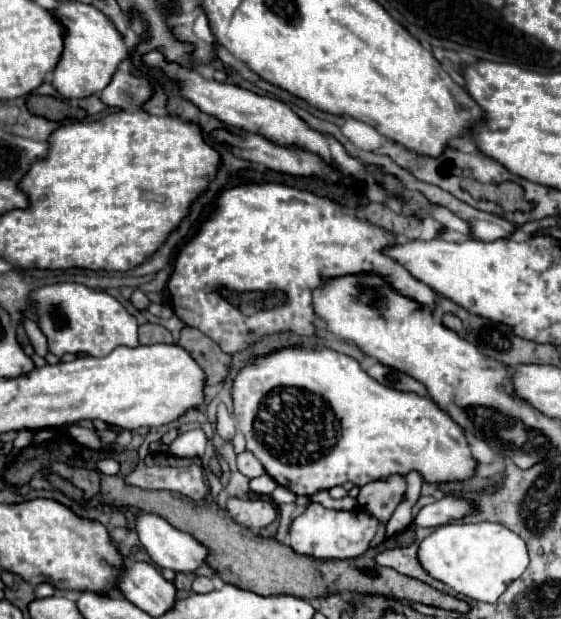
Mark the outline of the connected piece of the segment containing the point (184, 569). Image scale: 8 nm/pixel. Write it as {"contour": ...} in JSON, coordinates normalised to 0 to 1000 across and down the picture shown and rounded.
{"contour":[[[253,829],[242,838],[242,858],[282,916],[299,916],[314,926],[349,926],[367,913],[367,887],[282,832]]]}

